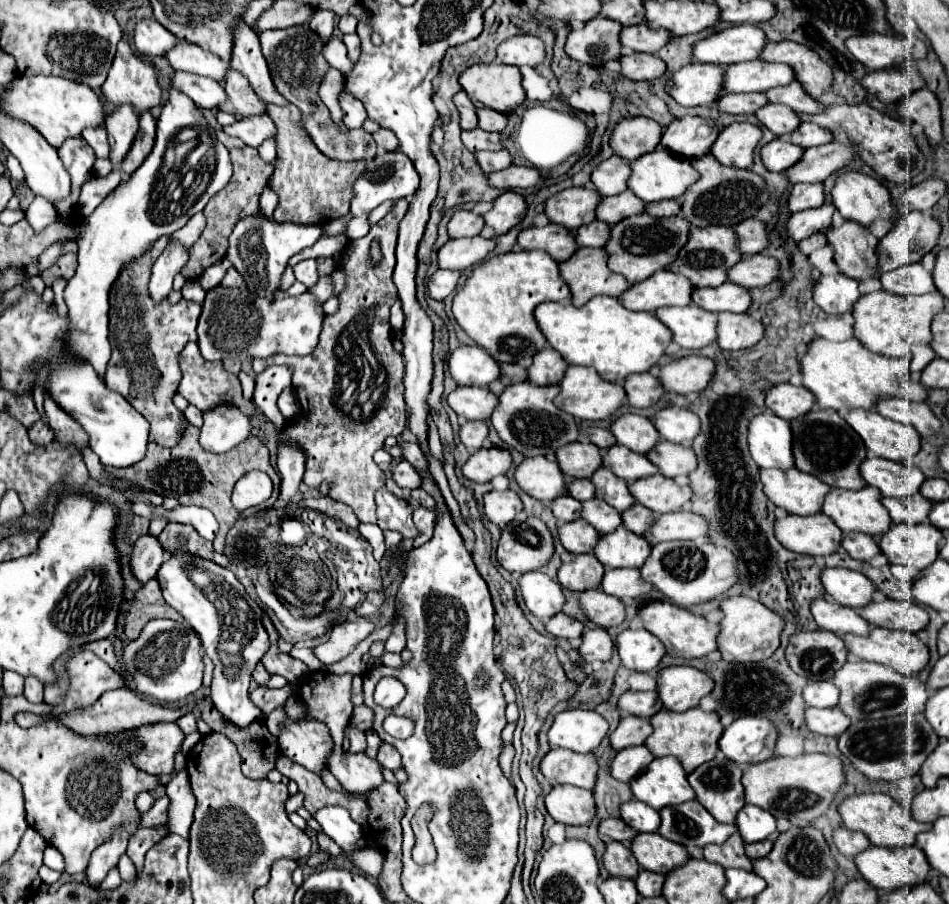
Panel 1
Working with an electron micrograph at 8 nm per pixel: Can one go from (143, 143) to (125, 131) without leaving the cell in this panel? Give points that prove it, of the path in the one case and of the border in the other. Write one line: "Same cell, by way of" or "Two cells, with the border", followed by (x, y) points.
Two cells, with the border (121, 169), (123, 160), (125, 159), (125, 156), (127, 156), (128, 151), (131, 149), (133, 140), (137, 135), (140, 115)

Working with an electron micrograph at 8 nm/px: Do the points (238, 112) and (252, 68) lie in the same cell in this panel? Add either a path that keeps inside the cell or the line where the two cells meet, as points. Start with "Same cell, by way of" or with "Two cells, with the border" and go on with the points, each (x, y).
Two cells, with the border (230, 67), (233, 67), (247, 77), (252, 89), (263, 101)

